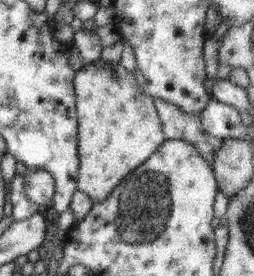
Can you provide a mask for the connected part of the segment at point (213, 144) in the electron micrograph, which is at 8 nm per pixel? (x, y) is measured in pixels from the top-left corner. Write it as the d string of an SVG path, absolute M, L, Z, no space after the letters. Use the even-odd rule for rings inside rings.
M154 99L154 105L158 117L162 121L162 130L167 140L183 140L194 145L195 149L211 165L214 160L214 153L221 147L219 138L209 135L199 123L199 114L183 113L175 105L167 101Z

